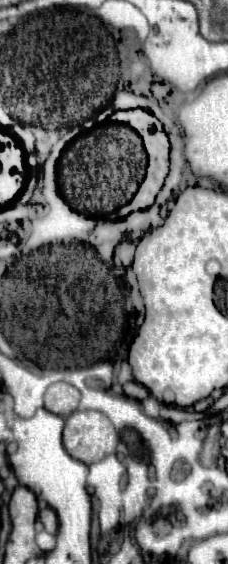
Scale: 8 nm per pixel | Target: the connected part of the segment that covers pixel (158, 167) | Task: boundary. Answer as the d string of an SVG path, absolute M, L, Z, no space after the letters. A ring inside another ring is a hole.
M133 108L133 110L117 110L117 112L113 112L111 114L111 118L109 118L111 122L121 122L121 124L127 124L127 126L131 126L141 138L143 138L143 142L145 142L145 150L147 150L147 156L149 156L149 166L147 166L147 176L145 176L145 180L141 182L141 186L139 186L139 190L137 190L137 194L133 196L133 200L129 202L129 204L125 204L125 206L121 206L119 210L115 210L113 212L113 220L117 220L117 218L125 218L125 216L129 216L131 212L135 212L135 210L147 210L153 202L155 202L155 196L159 194L159 190L161 190L161 186L163 186L163 182L165 182L165 176L169 174L169 136L167 136L167 132L165 132L165 128L163 128L163 124L161 124L161 120L157 118L157 116L153 116L151 112L147 112L147 110L143 110L143 108Z

